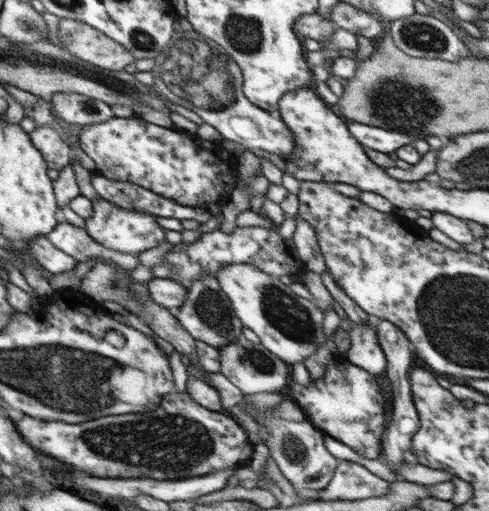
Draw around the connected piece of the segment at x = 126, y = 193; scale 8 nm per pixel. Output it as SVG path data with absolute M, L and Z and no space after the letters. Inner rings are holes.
M100 173L92 178L93 187L101 198L105 198L121 209L136 209L149 215L171 217L171 219L195 219L205 224L214 215L207 209L183 207L177 202L161 197L140 185L127 181L113 181Z

